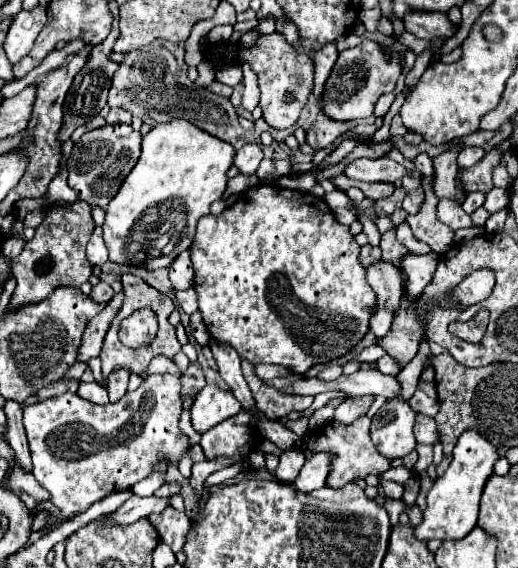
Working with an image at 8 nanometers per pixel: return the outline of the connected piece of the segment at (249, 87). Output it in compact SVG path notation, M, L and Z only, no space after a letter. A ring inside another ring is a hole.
M242 65L242 71L244 71L244 97L242 97L242 105L246 111L254 111L258 107L258 101L260 101L260 93L258 93L258 83L256 83L256 77L254 77L254 71L248 67L248 65Z

